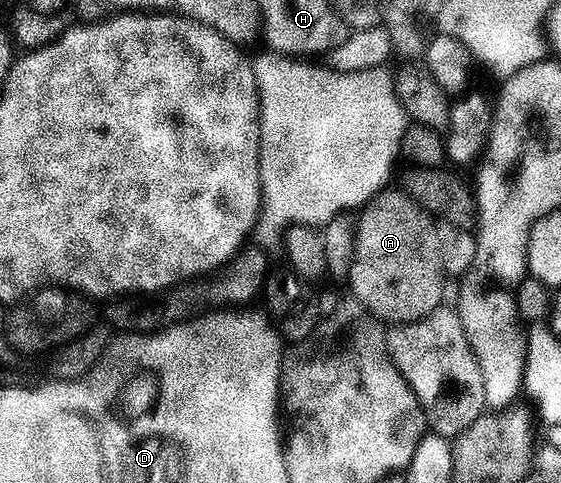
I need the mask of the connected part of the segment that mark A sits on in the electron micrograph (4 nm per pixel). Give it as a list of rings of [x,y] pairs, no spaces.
[[[383,188],[361,207],[356,218],[354,232],[354,259],[350,265],[348,281],[353,301],[359,302],[367,314],[386,324],[414,322],[426,314],[431,314],[442,305],[441,284],[444,277],[440,260],[438,227],[435,219],[427,214],[409,193],[401,189]]]

